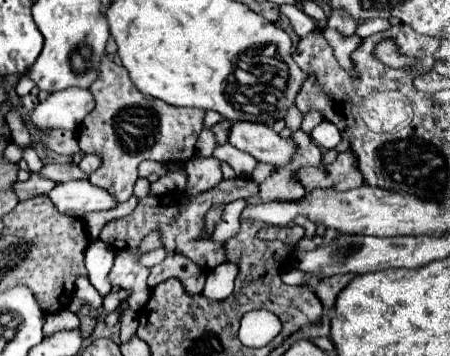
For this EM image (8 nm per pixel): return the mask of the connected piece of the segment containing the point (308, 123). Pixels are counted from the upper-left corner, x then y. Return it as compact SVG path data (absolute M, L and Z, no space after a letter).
M309 111L307 117L303 117L303 123L301 123L301 131L305 131L307 135L311 135L313 127L317 127L321 123L321 115L315 113L315 111Z

